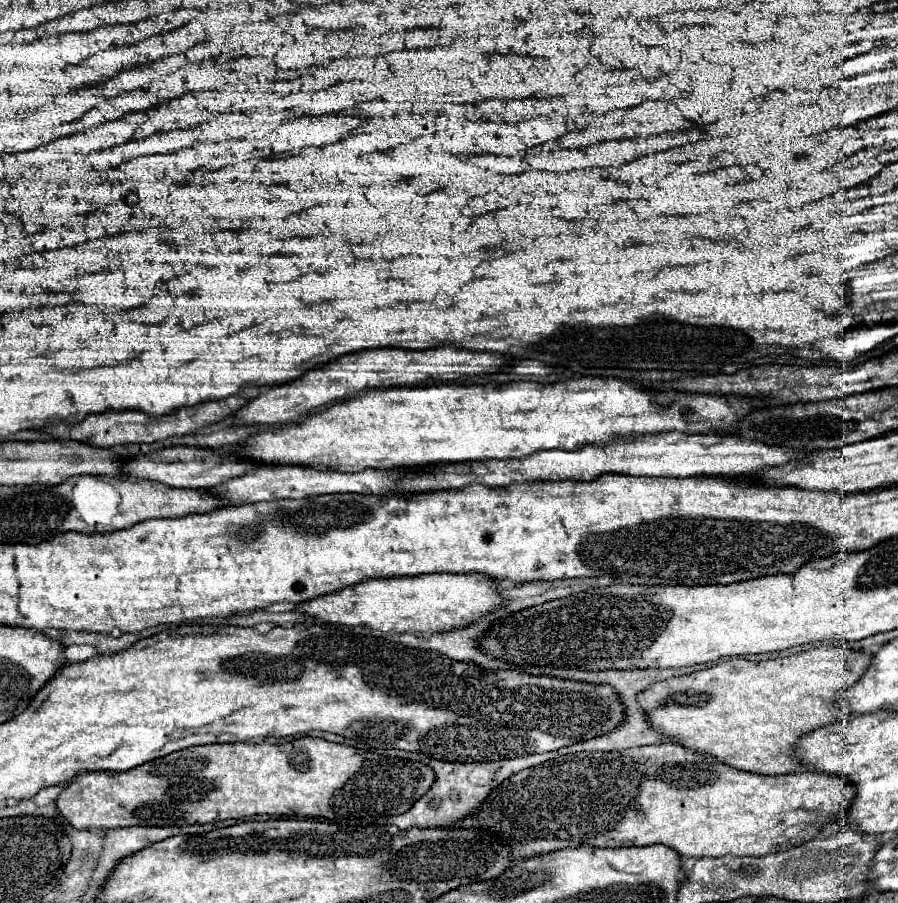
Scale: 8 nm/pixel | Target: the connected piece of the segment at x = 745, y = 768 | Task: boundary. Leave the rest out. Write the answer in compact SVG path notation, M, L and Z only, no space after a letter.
M820 646L786 658L758 662L732 658L706 670L654 682L650 688L642 690L636 702L642 706L642 712L646 714L654 732L670 738L686 750L706 754L742 772L774 776L800 768L798 760L790 758L790 748L796 744L798 736L824 724L850 718L850 710L838 708L834 700L838 698L838 692L844 692L846 686L854 684L862 676L866 664L870 664L870 656L848 646Z

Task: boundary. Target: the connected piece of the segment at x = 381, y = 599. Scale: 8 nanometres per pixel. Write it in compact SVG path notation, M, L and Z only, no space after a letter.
M436 573L430 575L410 576L390 579L364 580L362 584L354 584L342 588L334 594L324 594L314 600L302 602L296 606L298 612L308 614L320 622L340 624L340 626L366 626L380 632L440 632L452 630L458 626L466 626L486 612L500 606L504 600L498 596L498 588L494 586L491 578L482 574L448 574Z

